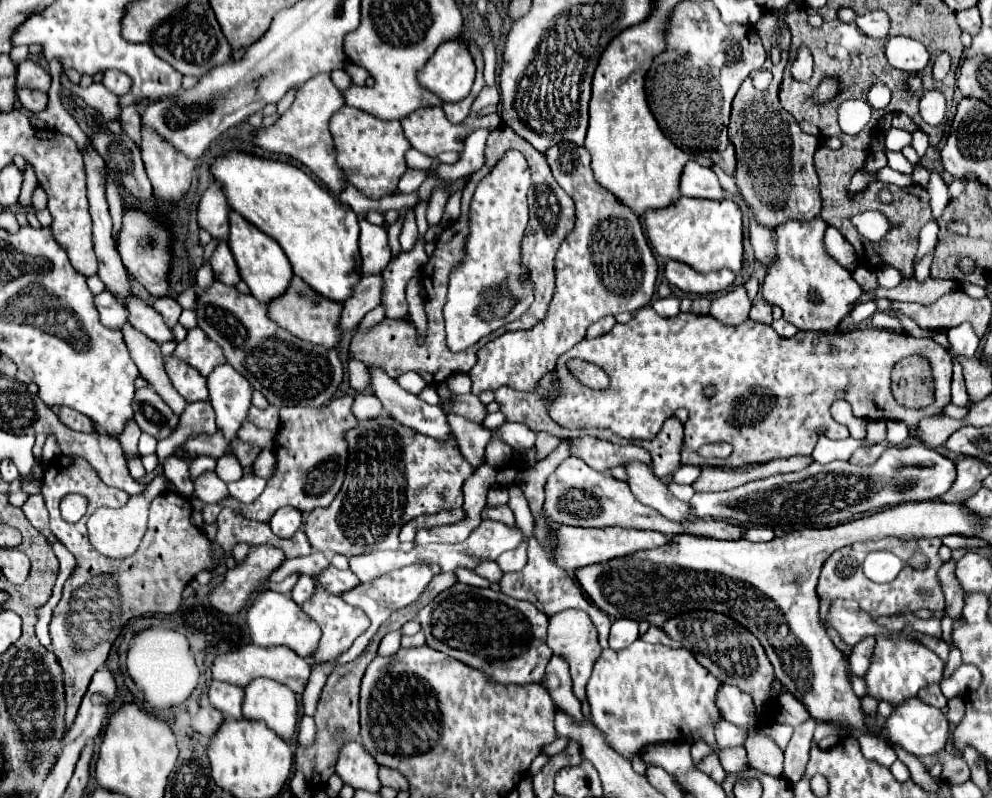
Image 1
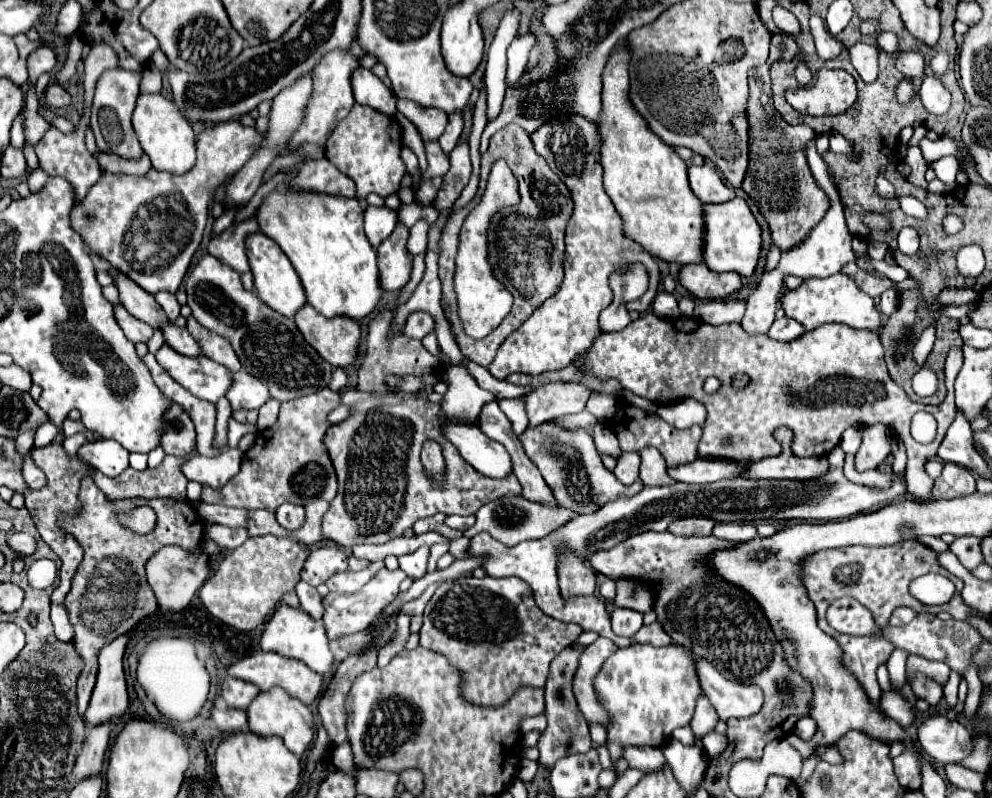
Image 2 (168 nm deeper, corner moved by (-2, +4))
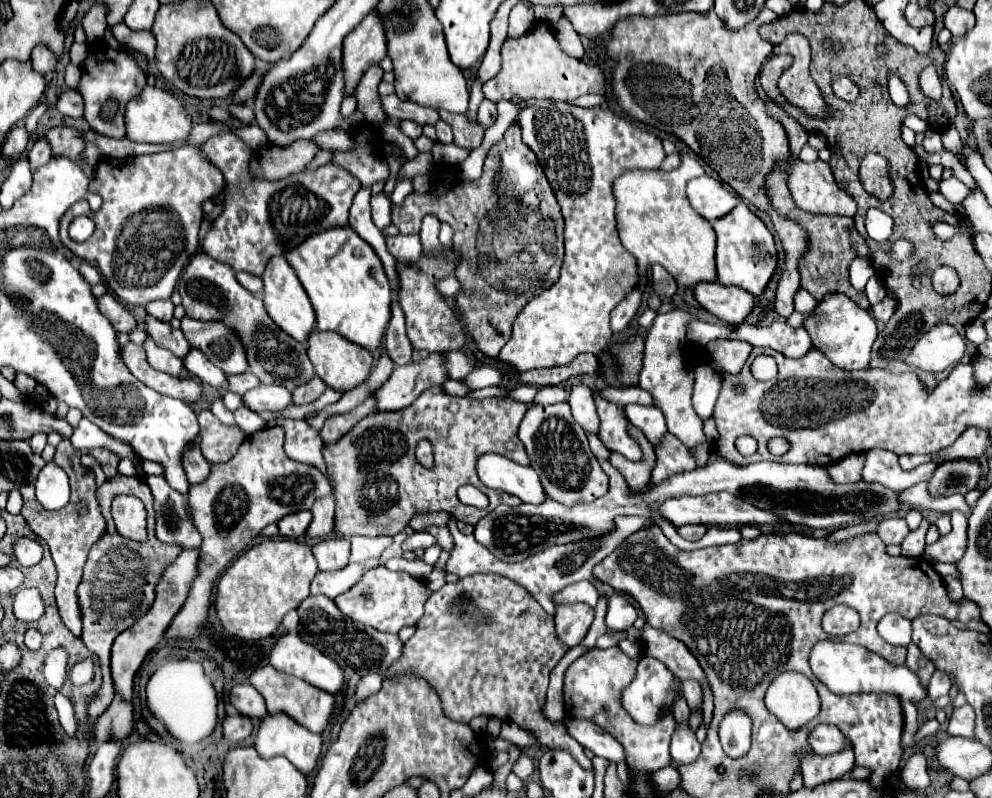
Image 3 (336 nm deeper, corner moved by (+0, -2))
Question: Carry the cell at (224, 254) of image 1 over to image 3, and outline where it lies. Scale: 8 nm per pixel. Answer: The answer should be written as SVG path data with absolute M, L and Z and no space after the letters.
M232 133L208 139L202 145L202 151L226 177L224 211L214 219L212 229L204 237L202 249L216 261L228 263L236 273L246 271L262 275L272 255L284 255L290 247L296 247L308 235L318 231L348 225L348 211L360 189L360 181L344 169L328 163L312 173L298 173L280 181L264 181L250 177L250 149Z

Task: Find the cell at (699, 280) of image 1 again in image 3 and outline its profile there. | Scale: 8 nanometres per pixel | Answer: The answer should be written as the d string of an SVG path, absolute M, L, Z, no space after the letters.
M702 281L694 285L696 301L732 325L742 323L742 319L750 313L754 305L754 297L736 285L722 285L718 281Z

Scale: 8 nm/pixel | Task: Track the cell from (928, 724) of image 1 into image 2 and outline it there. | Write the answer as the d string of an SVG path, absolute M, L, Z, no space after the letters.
M938 713L922 719L918 727L918 741L928 757L944 765L962 763L962 759L966 759L974 749L972 731Z

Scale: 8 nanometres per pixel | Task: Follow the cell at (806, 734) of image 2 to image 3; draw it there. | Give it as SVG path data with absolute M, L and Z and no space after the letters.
M816 725L810 733L808 733L808 743L810 747L820 753L820 755L828 755L828 753L836 753L842 749L844 743L844 735L838 727L834 725Z

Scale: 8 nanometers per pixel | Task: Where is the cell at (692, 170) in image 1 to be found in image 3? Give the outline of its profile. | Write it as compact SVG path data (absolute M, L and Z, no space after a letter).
M710 175L690 179L686 193L694 211L698 211L708 221L716 221L738 205L736 193L722 181L712 179Z

